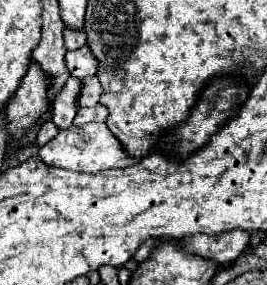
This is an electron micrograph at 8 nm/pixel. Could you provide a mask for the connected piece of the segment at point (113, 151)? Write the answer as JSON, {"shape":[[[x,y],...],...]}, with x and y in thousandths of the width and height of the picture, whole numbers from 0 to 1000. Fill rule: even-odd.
{"shape":[[[326,432],[303,446],[273,439],[266,453],[221,460],[221,474],[206,488],[191,488],[184,502],[169,502],[146,523],[146,551],[176,579],[206,579],[206,586],[258,593],[258,600],[303,600],[303,607],[378,607],[393,593],[483,586],[483,579],[513,579],[528,565],[521,551],[491,551],[461,523],[453,495],[408,460],[408,446],[393,432]]]}

